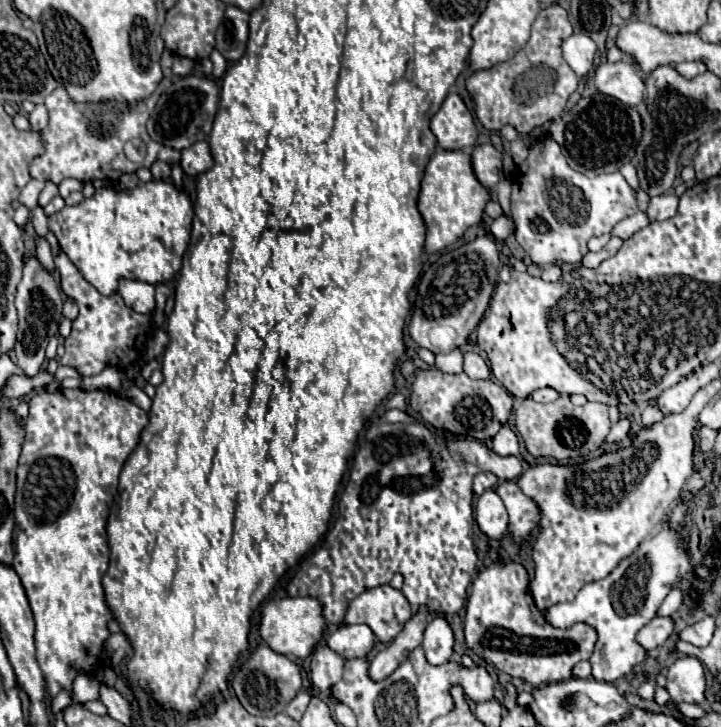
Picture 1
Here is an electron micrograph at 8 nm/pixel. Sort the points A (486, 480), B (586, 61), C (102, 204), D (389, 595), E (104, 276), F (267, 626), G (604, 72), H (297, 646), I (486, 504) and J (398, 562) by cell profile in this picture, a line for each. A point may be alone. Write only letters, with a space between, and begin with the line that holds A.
A
B
C E
D
F H
G
I
J

